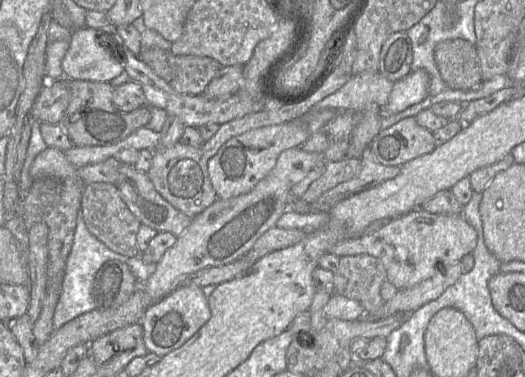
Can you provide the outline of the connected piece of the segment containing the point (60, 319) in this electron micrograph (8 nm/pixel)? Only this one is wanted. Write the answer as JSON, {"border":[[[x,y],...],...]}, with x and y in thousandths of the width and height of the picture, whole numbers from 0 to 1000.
{"border":[[[152,560],[147,578],[139,650],[126,690],[116,780],[101,841],[103,875],[110,875],[137,846],[183,820],[183,804],[177,790],[177,767],[192,748],[189,743],[194,724],[194,708],[208,690],[225,690],[242,700],[251,724],[265,743],[267,761],[269,751],[274,751],[282,740],[299,706],[299,698],[278,700],[265,676],[246,684],[210,663],[168,613]]]}

